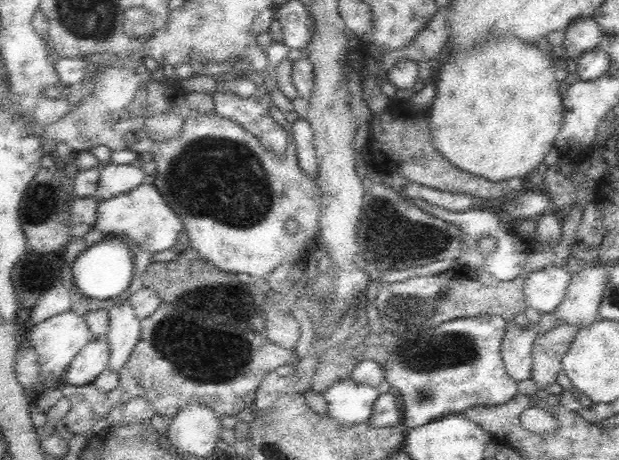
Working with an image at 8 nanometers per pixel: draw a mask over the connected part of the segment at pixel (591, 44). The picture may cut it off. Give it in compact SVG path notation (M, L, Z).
M592 17L577 19L575 23L567 27L562 47L565 49L567 57L576 61L587 51L598 48L603 37L603 30Z

